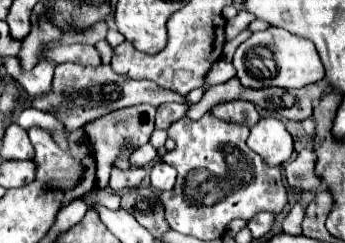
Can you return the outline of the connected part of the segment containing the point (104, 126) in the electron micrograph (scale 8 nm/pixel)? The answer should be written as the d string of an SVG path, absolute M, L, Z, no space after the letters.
M136 105L136 107L126 107L126 109L112 111L106 117L90 121L82 127L88 133L90 143L94 145L94 157L96 157L96 163L98 163L98 169L96 169L98 187L108 185L110 165L126 151L126 147L130 147L130 145L140 147L140 145L148 143L152 131L154 131L154 115L156 115L156 109L152 105Z

